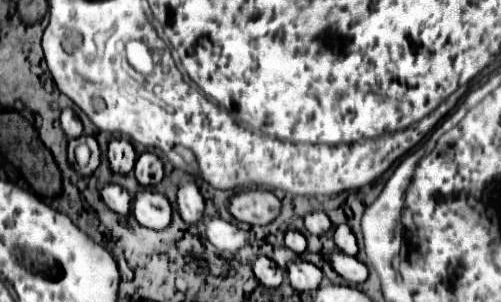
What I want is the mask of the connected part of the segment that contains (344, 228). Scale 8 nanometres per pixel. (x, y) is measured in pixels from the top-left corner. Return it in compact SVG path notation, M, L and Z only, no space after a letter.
M340 224L334 228L334 242L340 250L344 250L346 254L356 256L358 254L358 244L356 244L356 236L352 232L352 228L348 224Z

